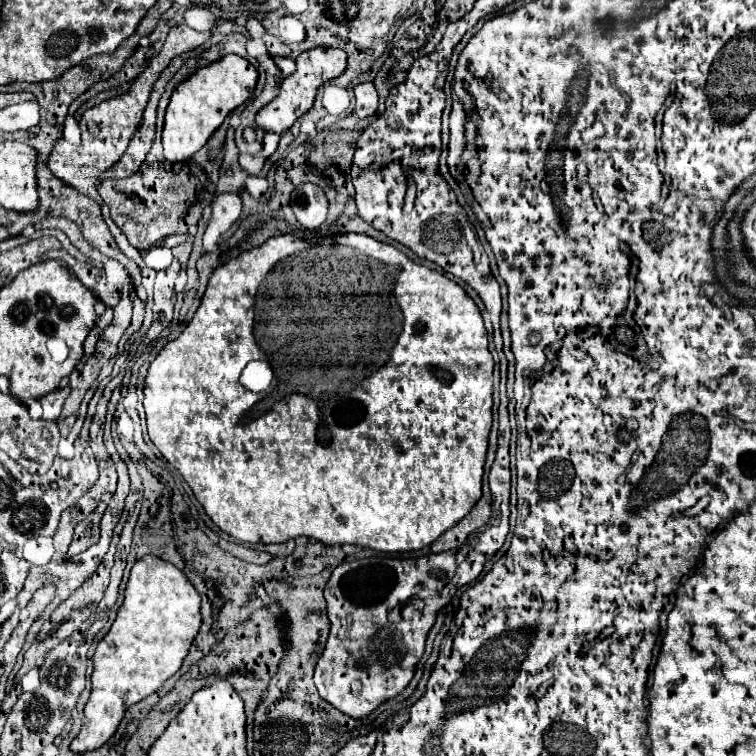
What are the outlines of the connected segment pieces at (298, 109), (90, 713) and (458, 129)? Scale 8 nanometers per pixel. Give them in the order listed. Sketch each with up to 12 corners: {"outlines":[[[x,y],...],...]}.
{"outlines":[[[341,48],[299,54],[257,126],[281,134],[313,106],[317,88],[345,72]],[[143,556],[93,656],[73,752],[101,748],[183,664],[201,596]],[[456,96],[449,117],[448,166],[457,164],[465,146],[467,117]]]}

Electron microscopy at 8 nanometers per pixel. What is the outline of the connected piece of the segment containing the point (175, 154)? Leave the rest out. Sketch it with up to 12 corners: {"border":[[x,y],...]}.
{"border":[[229,54],[181,82],[163,148],[189,160],[257,86]]}

